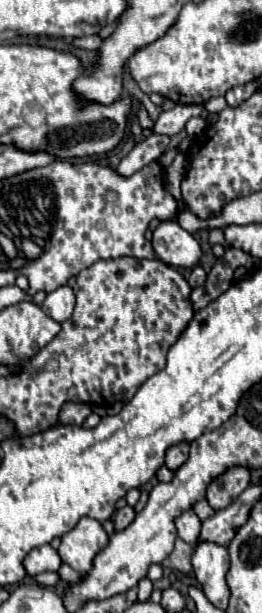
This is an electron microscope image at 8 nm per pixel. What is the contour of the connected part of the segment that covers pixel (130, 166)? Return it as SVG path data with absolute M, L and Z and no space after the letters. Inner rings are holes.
M157 133L145 137L137 147L133 147L133 151L127 157L121 159L121 163L115 169L117 175L131 177L151 161L157 161L163 155L163 151L169 147L169 141L171 139L167 135L157 135Z

